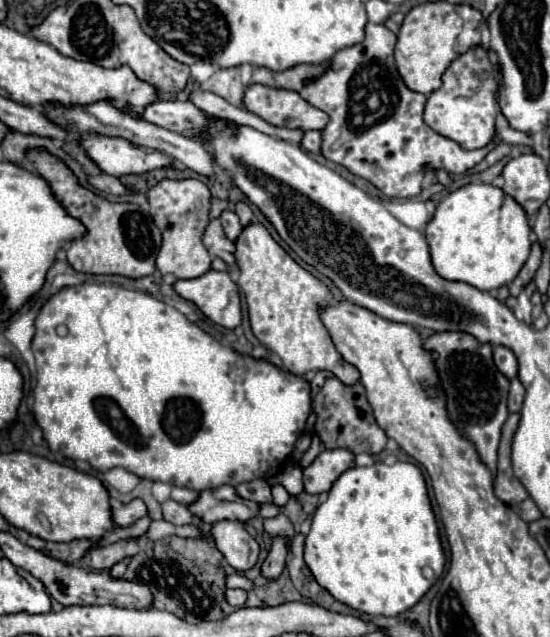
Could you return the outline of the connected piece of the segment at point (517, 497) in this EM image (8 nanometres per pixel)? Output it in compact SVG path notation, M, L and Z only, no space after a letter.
M511 413L509 419L503 425L503 437L499 445L499 465L497 465L497 479L495 479L495 495L507 503L515 505L529 497L527 489L521 485L521 481L513 475L511 469L511 441L515 435L515 429L519 425L519 413Z

